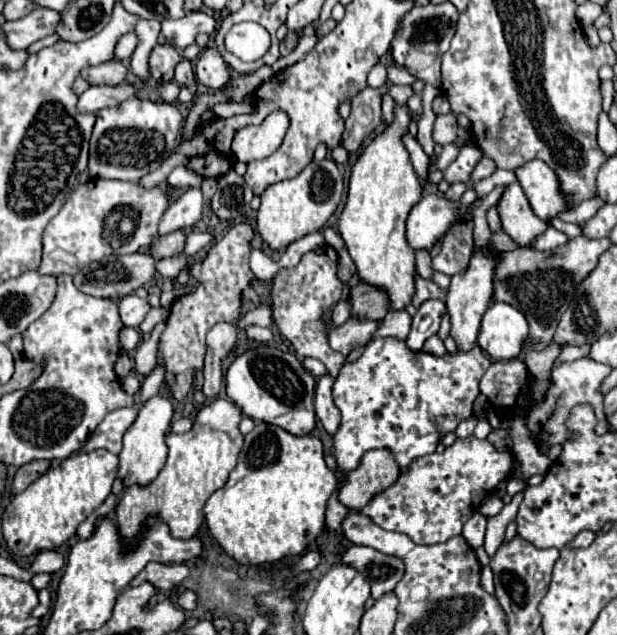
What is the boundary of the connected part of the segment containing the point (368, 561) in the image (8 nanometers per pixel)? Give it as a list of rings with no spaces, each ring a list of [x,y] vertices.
[[[352,546],[342,556],[344,564],[354,566],[364,574],[372,586],[372,598],[378,600],[382,594],[394,590],[398,580],[404,576],[404,562],[396,556],[386,556],[368,546]]]

